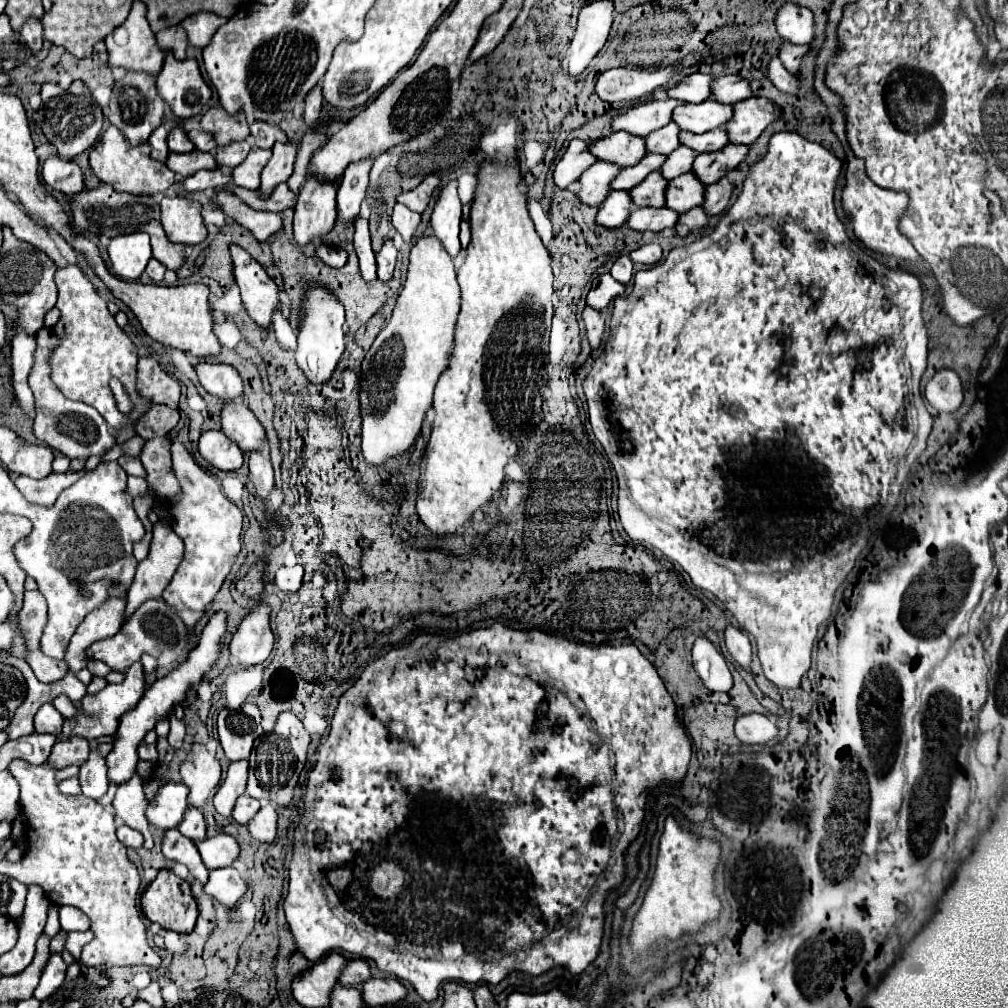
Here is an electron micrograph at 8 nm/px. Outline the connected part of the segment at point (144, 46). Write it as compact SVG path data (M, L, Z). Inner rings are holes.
M135 2L127 20L121 26L117 26L113 34L109 34L109 38L105 38L105 44L107 44L107 54L109 54L109 68L123 68L127 72L149 72L153 76L159 76L163 68L165 52L157 46L155 34L151 32L147 24L145 4Z

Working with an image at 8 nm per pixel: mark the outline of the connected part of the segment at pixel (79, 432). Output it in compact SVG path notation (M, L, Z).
M41 328L37 332L35 364L33 364L33 370L29 376L29 384L31 384L31 390L35 394L35 404L37 404L37 416L33 420L33 432L35 432L39 442L59 450L67 458L103 456L115 444L115 436L107 430L103 416L93 406L65 398L59 392L59 388L49 380L49 356L51 356L55 344L57 344L57 338L51 332L51 328Z

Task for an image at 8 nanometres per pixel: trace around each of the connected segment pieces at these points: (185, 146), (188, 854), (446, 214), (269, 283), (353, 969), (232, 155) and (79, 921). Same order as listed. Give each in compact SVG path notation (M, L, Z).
M181 128L171 130L167 138L167 146L169 146L169 152L179 152L179 154L193 150L193 144L187 140L187 134Z
M177 828L165 832L165 838L163 838L163 854L169 860L187 864L189 874L193 878L197 878L201 884L205 884L205 880L209 880L209 870L205 868L199 852L195 848L195 844L189 838L185 838Z
M449 182L441 188L439 202L435 204L431 216L431 228L451 258L455 258L461 252L459 222L461 222L461 202L457 196L457 182Z
M231 246L231 258L235 282L241 290L247 314L261 328L269 328L273 312L281 310L277 284L269 278L265 268L257 260L253 260L243 248Z
M351 960L345 966L345 970L339 978L339 984L343 984L343 986L361 986L361 984L365 984L365 980L371 980L371 978L373 976L371 976L369 964L365 960Z
M243 140L243 142L233 142L233 144L217 150L217 162L235 168L237 164L241 164L241 162L245 160L245 156L249 154L249 150L251 150L251 146L249 146L247 140Z
M61 906L59 908L59 922L61 922L61 928L65 932L89 930L89 918L81 910L75 910L73 906Z

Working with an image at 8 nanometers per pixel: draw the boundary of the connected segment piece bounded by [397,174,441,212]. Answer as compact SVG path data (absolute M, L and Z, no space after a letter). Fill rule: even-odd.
M431 174L431 176L427 176L415 190L399 194L399 196L397 196L397 202L399 202L399 204L405 204L405 206L411 208L413 212L423 212L425 206L429 204L429 200L431 200L431 196L433 196L433 190L439 186L439 182L441 182L439 176Z

